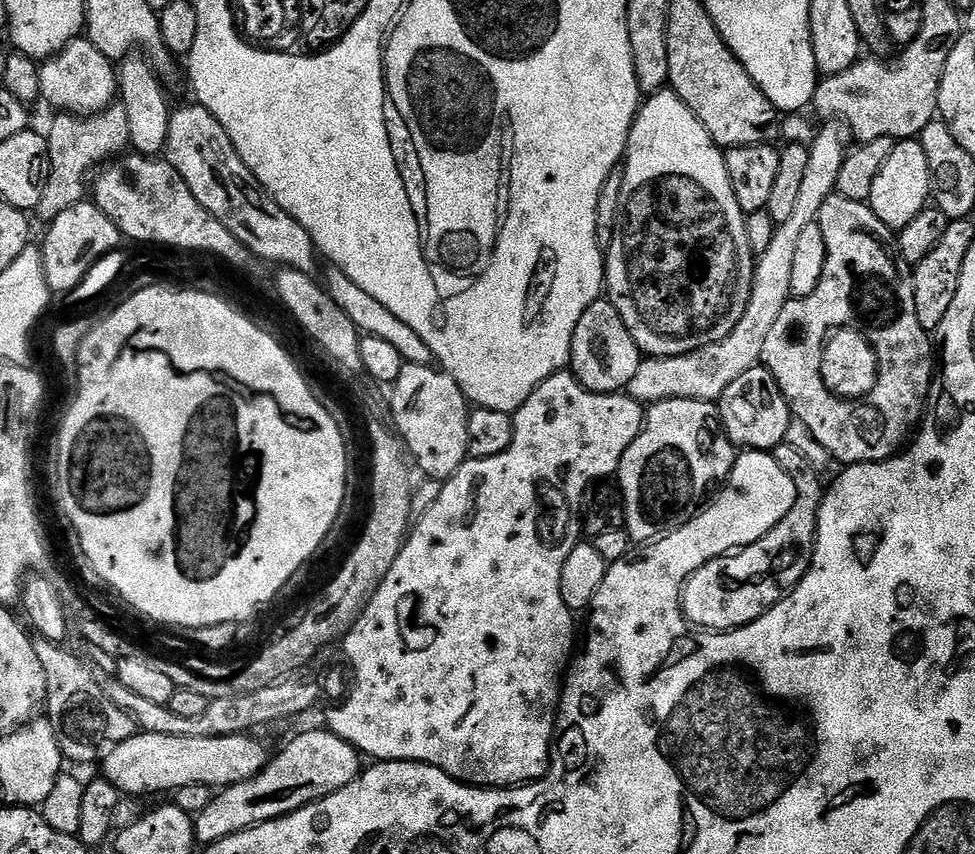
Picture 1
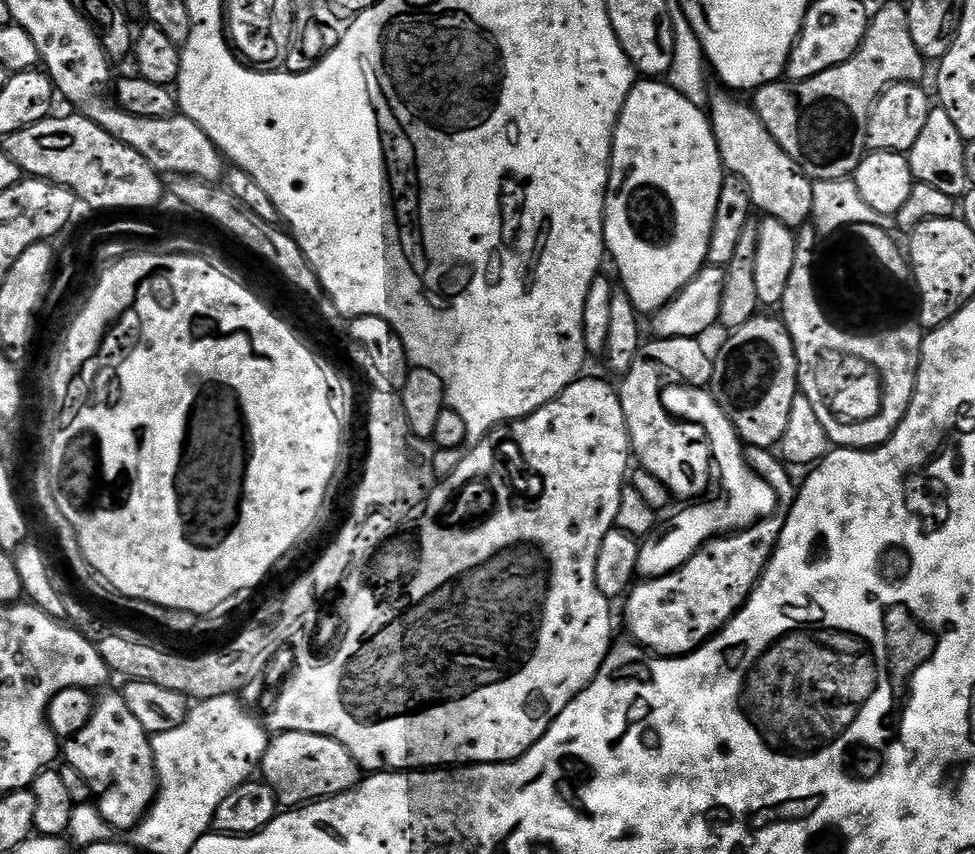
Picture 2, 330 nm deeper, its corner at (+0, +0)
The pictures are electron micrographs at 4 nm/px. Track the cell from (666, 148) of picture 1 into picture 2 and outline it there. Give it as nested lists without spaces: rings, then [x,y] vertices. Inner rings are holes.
[[[644,78],[636,83],[630,90],[626,102],[622,106],[622,114],[616,123],[616,133],[612,139],[612,168],[608,171],[608,196],[604,200],[604,243],[607,255],[616,263],[616,272],[620,275],[619,287],[626,290],[630,302],[641,314],[655,314],[665,308],[673,298],[708,264],[708,251],[710,250],[710,234],[714,226],[714,210],[718,210],[718,194],[722,190],[722,182],[726,169],[720,155],[716,139],[712,133],[711,119],[706,115],[705,109],[686,98],[667,82],[656,78]]]

